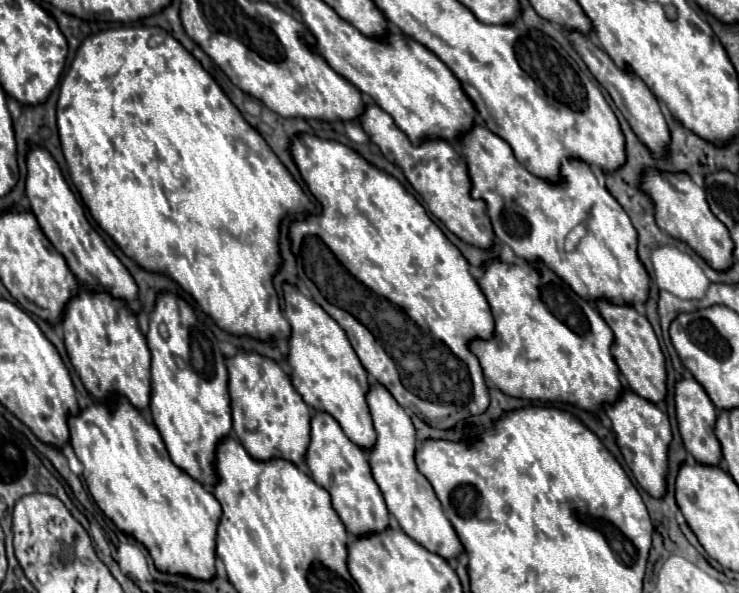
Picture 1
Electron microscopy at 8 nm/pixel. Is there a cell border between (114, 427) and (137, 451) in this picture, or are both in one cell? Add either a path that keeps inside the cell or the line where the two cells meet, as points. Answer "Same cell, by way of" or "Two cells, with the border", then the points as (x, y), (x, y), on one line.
Same cell, by way of (125, 437)

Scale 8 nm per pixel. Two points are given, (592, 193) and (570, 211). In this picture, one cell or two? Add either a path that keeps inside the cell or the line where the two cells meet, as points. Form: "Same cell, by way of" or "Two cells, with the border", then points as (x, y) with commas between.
Same cell, by way of (581, 203)

